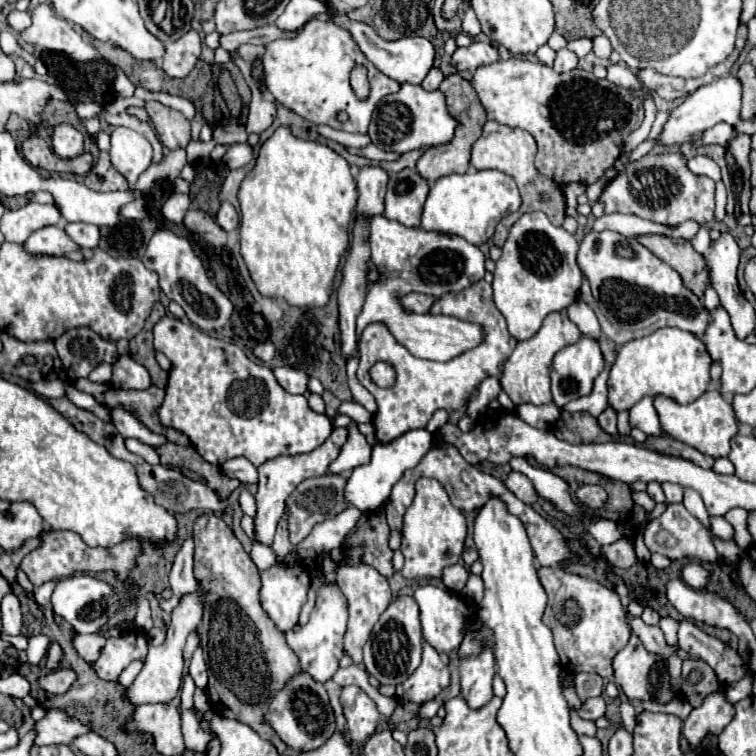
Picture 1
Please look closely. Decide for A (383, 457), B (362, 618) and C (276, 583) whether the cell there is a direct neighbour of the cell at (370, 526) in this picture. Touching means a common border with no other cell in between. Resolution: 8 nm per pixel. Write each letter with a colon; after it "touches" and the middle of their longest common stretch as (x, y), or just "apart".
A: touches (375, 511)
B: touches (375, 569)
C: apart

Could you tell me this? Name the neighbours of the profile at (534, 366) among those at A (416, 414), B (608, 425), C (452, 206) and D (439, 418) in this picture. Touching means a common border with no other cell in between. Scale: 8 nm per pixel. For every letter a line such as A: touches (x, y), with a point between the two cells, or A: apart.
A: touches (507, 358)
B: apart
C: apart
D: apart

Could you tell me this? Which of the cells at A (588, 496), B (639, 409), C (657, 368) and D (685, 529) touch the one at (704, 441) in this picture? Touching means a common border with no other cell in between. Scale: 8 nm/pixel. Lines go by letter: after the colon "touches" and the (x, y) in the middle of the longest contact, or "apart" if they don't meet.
A: apart
B: touches (657, 415)
C: touches (678, 401)
D: apart

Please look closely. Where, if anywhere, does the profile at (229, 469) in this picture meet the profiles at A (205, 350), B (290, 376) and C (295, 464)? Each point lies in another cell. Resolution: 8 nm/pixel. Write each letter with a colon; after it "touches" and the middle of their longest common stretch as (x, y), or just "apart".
A: touches (240, 455)
B: apart
C: touches (257, 475)

